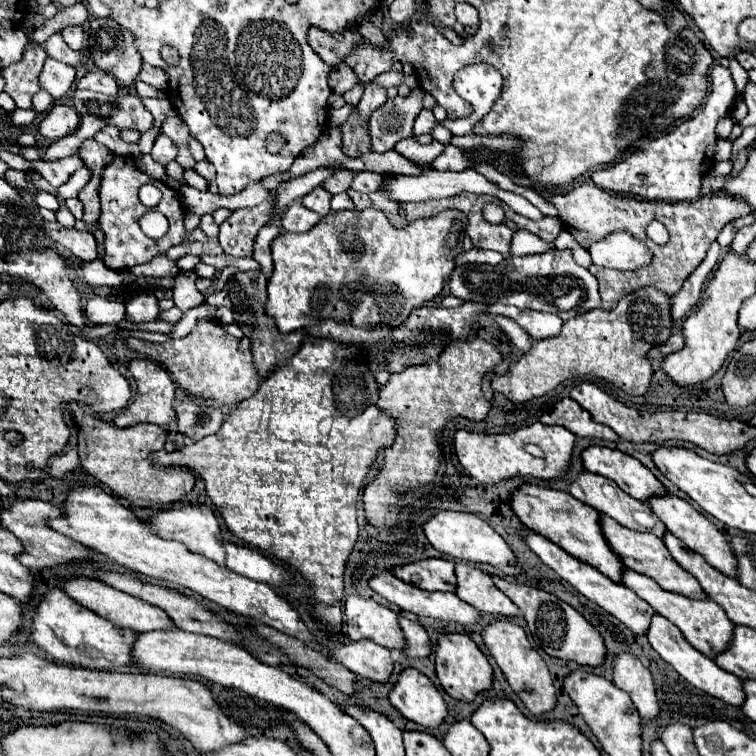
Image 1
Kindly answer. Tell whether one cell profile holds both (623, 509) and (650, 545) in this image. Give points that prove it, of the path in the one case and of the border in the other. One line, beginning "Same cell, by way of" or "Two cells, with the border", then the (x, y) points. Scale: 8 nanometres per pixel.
Two cells, with the border (601, 515), (609, 515), (609, 518), (616, 520), (625, 528), (642, 533), (651, 533), (663, 539)

